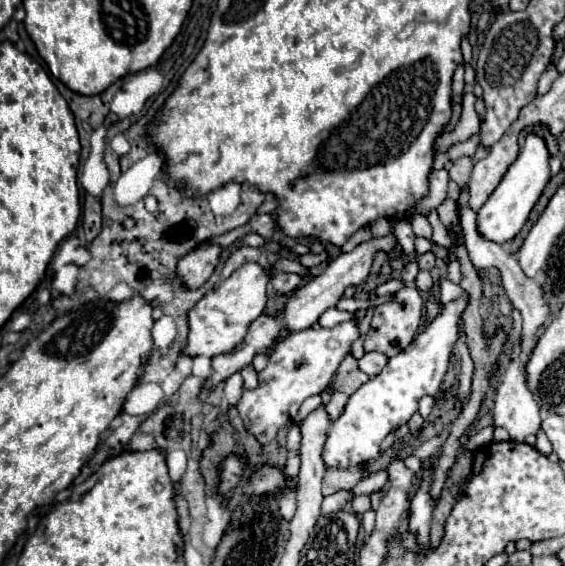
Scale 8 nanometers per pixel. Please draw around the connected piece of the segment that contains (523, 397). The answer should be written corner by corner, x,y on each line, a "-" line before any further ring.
517,309
512,310
513,328
509,334
511,344
511,362
508,365
508,371
504,371
504,375
500,375
500,385
496,389
496,399
494,399
494,421
490,427
484,427
482,431
478,431
476,435
472,435
468,439
468,449
474,451
476,447
482,447
484,443
492,441
494,429
496,427
504,427
510,433
512,441
524,441
526,435
536,435
540,431
540,407
538,403
532,399
532,393
528,391
528,387
524,387
524,367
520,365
521,353
521,333
522,333
522,317

